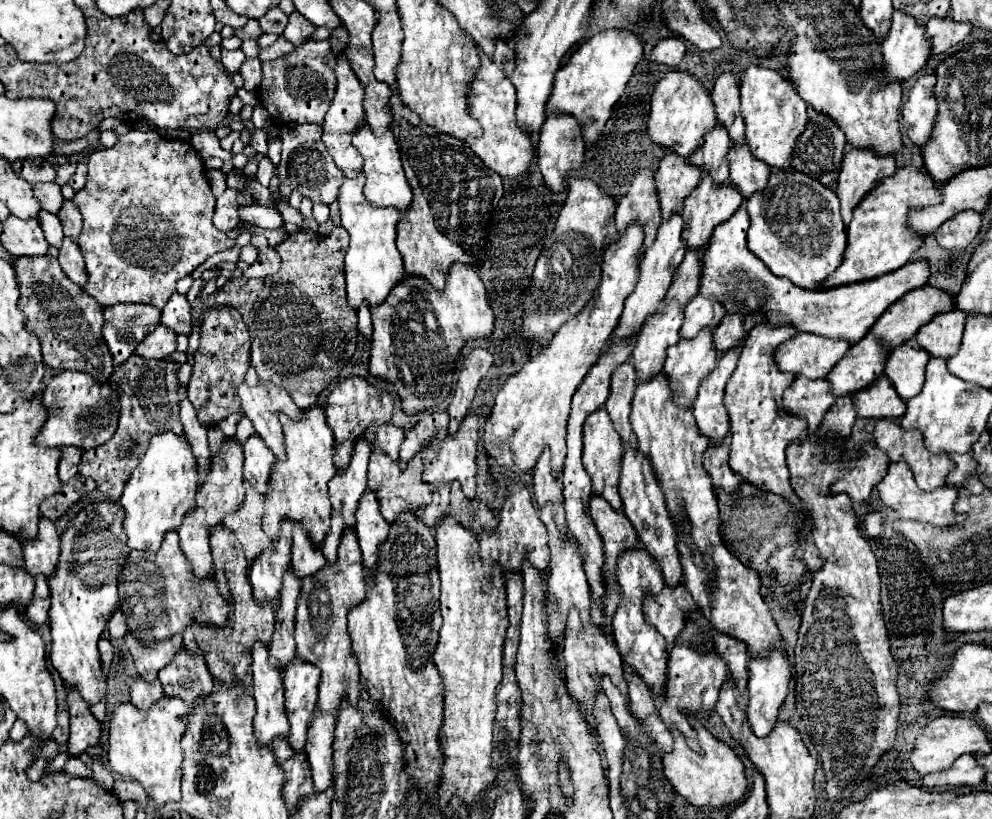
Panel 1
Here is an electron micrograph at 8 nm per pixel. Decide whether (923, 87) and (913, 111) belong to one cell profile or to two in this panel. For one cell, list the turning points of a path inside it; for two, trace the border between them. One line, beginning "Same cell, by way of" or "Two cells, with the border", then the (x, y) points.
Same cell, by way of (917, 99)

